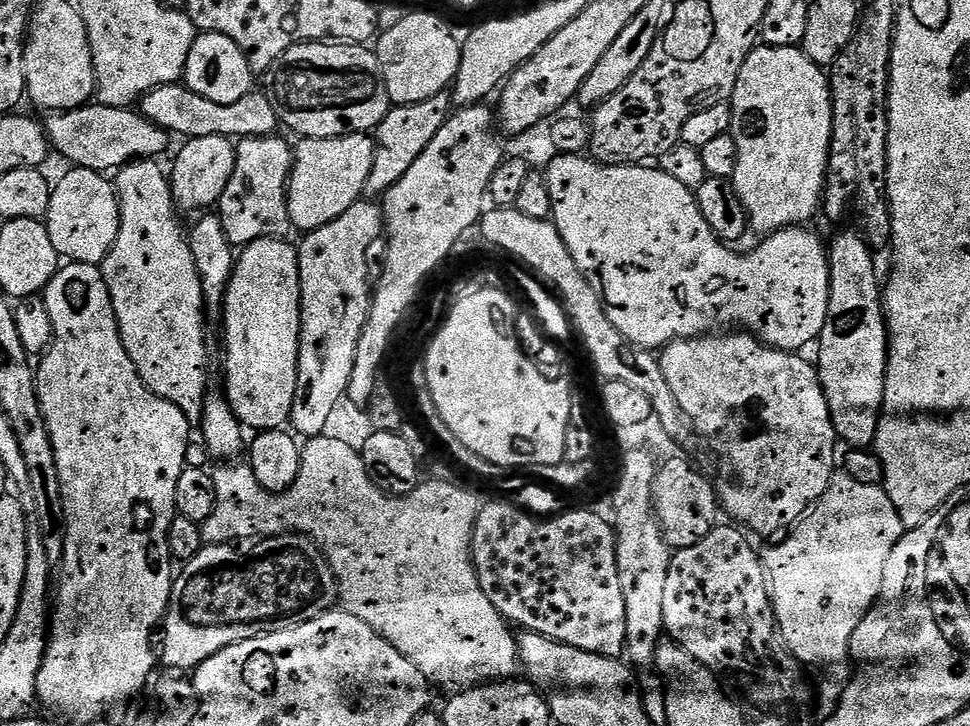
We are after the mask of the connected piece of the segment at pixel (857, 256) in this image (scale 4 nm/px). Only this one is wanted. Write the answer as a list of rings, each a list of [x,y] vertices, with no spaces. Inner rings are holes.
[[[859,231],[844,232],[837,238],[833,244],[830,244],[828,260],[832,264],[832,289],[830,290],[830,306],[828,307],[828,321],[822,330],[818,341],[818,349],[820,348],[820,360],[818,359],[818,371],[820,373],[820,381],[824,387],[824,393],[828,399],[830,406],[830,414],[834,422],[834,430],[837,437],[841,441],[844,440],[852,450],[868,450],[876,443],[876,435],[878,434],[878,422],[880,416],[884,413],[884,391],[886,390],[886,378],[888,377],[888,321],[884,319],[884,298],[882,295],[882,276],[876,273],[876,260],[874,257],[874,249],[867,239]]]

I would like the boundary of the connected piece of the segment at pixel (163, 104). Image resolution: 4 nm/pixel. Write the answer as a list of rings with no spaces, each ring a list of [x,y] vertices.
[[[183,83],[167,84],[148,92],[143,100],[139,101],[138,111],[141,116],[154,122],[165,132],[177,132],[188,140],[211,136],[270,137],[278,132],[278,117],[275,108],[272,107],[272,97],[265,93],[263,96],[259,90],[248,92],[246,98],[238,98],[238,102],[223,104],[210,102],[210,98],[202,98],[202,94],[194,94],[194,90],[190,90]]]

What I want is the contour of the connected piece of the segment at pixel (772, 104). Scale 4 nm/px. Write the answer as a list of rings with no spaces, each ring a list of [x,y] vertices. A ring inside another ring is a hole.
[[[757,46],[746,58],[742,74],[730,97],[732,131],[738,146],[738,170],[732,175],[742,206],[748,211],[753,233],[773,234],[784,228],[807,225],[822,208],[824,183],[828,179],[828,159],[832,154],[832,85],[825,69],[814,63],[803,47],[769,48]]]

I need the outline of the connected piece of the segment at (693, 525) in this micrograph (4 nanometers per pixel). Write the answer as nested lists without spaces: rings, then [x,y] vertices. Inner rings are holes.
[[[680,456],[666,461],[657,471],[653,499],[664,541],[673,550],[698,546],[698,542],[717,527],[719,520],[716,519],[722,516],[722,504],[718,492],[716,496],[715,486],[702,473],[695,472],[690,461]]]

